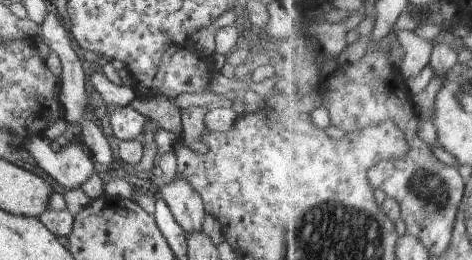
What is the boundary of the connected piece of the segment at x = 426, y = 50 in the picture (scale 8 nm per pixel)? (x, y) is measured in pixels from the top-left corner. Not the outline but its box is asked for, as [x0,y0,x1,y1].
[400,31,433,77]

